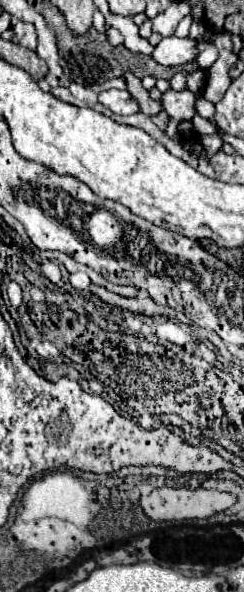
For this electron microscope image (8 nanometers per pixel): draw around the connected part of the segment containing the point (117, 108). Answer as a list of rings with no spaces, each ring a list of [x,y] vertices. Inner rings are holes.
[[[103,90],[99,94],[99,102],[113,110],[115,114],[135,114],[139,112],[137,102],[131,98],[127,90]]]

